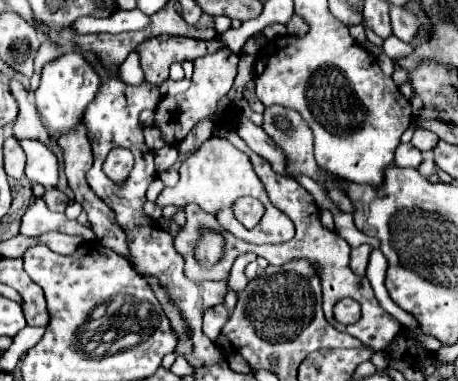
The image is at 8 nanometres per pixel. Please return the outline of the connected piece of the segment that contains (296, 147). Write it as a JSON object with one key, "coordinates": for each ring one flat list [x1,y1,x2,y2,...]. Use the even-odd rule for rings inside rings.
{"coordinates":[[267,106,263,112,263,130,271,136,271,140,285,152,287,158,287,174,297,176,305,174,309,178,319,180,319,184,327,186,327,172,319,168,313,160,313,132,305,126,299,112,293,112,285,106],[283,114,291,120,291,132,281,132,275,126,275,116]]}

